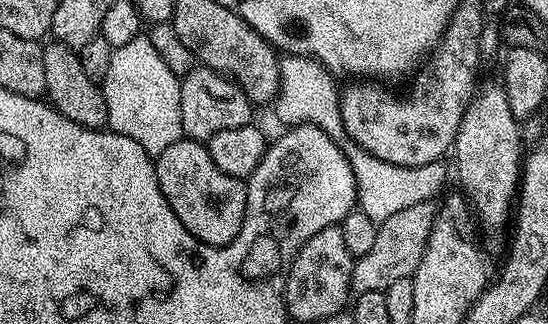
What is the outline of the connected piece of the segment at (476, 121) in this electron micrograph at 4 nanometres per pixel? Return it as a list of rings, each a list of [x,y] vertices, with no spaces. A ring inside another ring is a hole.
[[[488,81],[479,86],[477,88],[472,102],[468,105],[468,110],[466,111],[466,115],[462,115],[462,123],[458,127],[458,135],[456,136],[456,143],[454,146],[454,157],[456,153],[456,169],[454,165],[454,173],[460,176],[460,181],[464,186],[462,186],[463,192],[466,194],[468,198],[469,206],[474,214],[475,220],[478,222],[479,228],[481,230],[484,229],[488,233],[496,233],[500,228],[503,227],[504,224],[509,224],[510,218],[514,213],[514,202],[518,197],[518,190],[520,188],[520,177],[522,174],[522,149],[520,153],[520,141],[522,142],[522,125],[521,122],[517,121],[516,116],[510,111],[510,103],[506,99],[506,91],[504,90],[503,84],[497,83],[496,85],[492,81]]]

